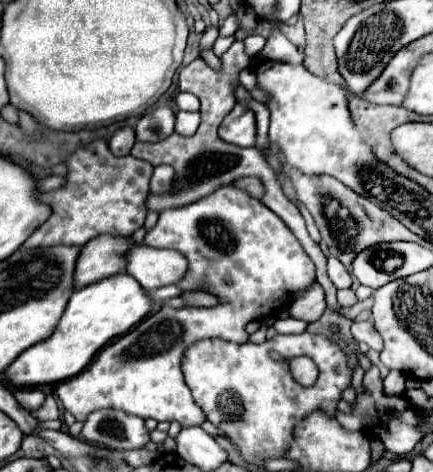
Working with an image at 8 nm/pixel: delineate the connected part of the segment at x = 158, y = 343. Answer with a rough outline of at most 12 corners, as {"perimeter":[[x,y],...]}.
{"perimeter":[[231,185],[163,209],[143,243],[181,251],[183,291],[55,395],[203,425],[181,371],[203,339],[249,341],[315,265]]}

